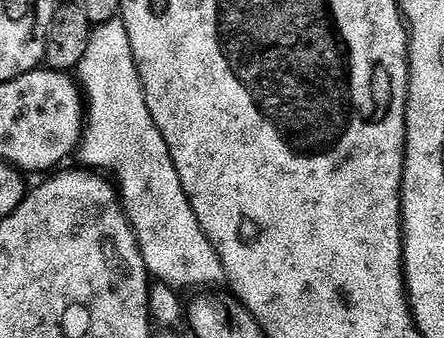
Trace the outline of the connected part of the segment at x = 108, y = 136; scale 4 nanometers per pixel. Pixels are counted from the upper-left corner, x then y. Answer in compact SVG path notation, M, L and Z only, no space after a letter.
M122 17L114 18L92 29L89 48L85 51L85 60L81 60L77 78L89 103L89 109L85 114L85 133L77 150L77 158L83 161L80 163L84 167L92 171L106 172L108 175L119 174L117 189L121 195L123 209L131 221L131 231L135 233L135 238L139 242L148 275L156 283L172 288L180 288L179 286L215 288L218 282L222 283L225 279L221 256L217 256L213 244L209 244L209 236L205 236L197 220L189 204L189 196L185 196L185 188L181 188L181 176L177 176L173 156L169 156L169 148L149 112L149 104L145 104L145 92L139 79L137 64L133 60L129 32Z

